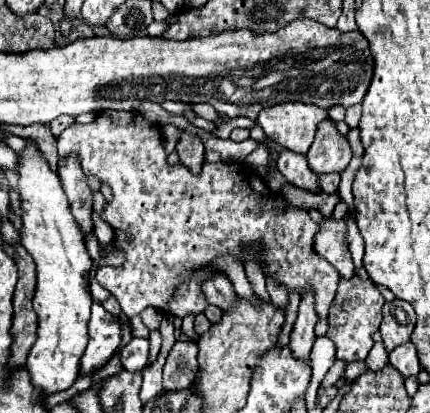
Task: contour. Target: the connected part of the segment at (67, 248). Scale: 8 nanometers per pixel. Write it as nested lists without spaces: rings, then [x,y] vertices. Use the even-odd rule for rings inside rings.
[[[31,140],[19,156],[19,186],[23,208],[21,246],[37,264],[33,308],[39,318],[37,342],[27,356],[25,370],[29,372],[35,388],[43,394],[55,394],[71,388],[79,378],[81,356],[89,342],[87,324],[93,298],[87,290],[87,274],[91,270],[91,258],[87,254],[85,240],[81,238],[81,230],[77,230],[77,222],[73,222],[57,172],[49,170],[47,160]]]

